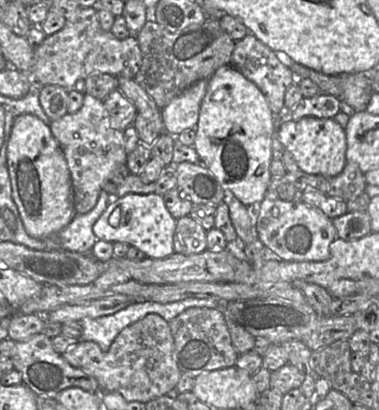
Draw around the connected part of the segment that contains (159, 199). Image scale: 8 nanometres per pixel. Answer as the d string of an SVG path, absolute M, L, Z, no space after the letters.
M128 193L110 201L93 225L93 233L98 240L127 243L141 250L146 257L163 259L175 253L173 239L176 220L161 194Z

